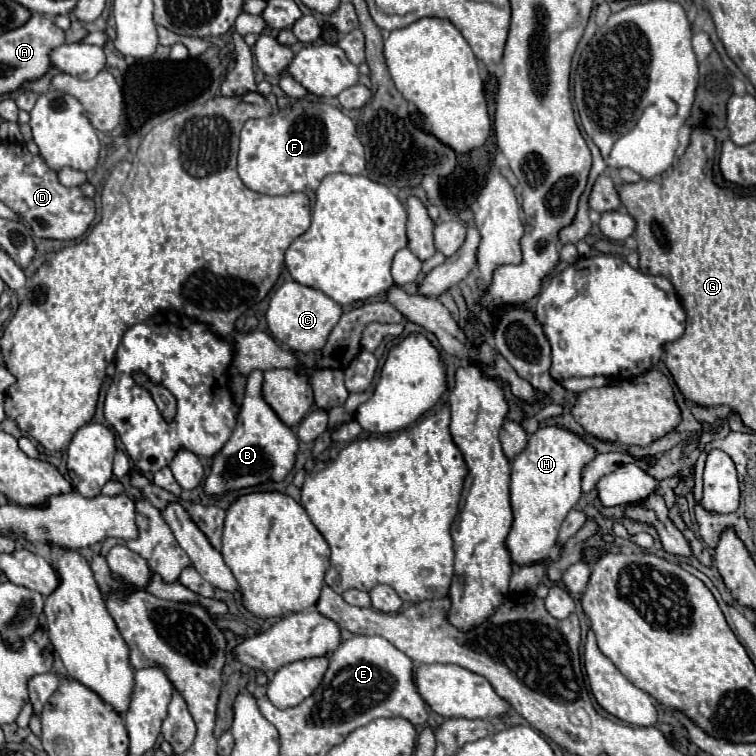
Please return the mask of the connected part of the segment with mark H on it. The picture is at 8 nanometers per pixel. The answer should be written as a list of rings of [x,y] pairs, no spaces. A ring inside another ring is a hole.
[[[559,425],[539,427],[529,437],[527,447],[515,457],[511,467],[511,507],[515,521],[507,537],[507,549],[513,563],[529,565],[559,557],[557,531],[581,497],[583,467],[595,457],[597,449],[593,445]]]

